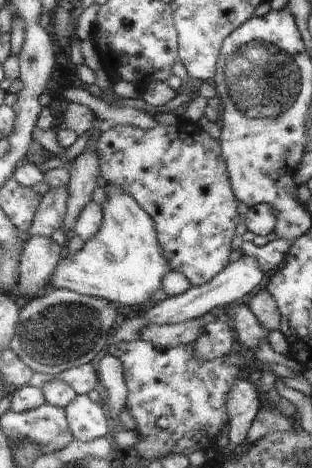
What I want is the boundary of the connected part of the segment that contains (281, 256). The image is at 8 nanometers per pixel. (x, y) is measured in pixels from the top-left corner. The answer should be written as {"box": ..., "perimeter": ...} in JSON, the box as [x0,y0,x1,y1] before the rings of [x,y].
{"box":[240,237,294,271],"perimeter":[[[277,237],[264,247],[258,247],[250,241],[246,241],[242,243],[240,249],[243,254],[256,257],[264,271],[270,271],[270,269],[276,271],[286,261],[288,253],[291,253],[292,245],[294,245],[294,241]]]}

